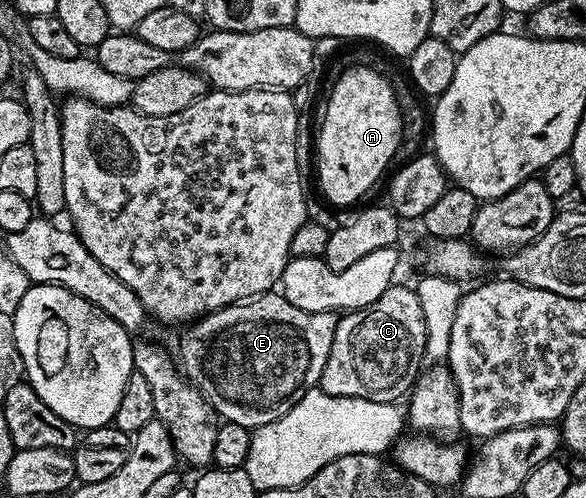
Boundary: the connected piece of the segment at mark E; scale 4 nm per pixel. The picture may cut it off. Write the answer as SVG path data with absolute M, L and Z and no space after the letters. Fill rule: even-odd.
M266 294L264 296L254 296L252 300L244 301L240 304L232 304L226 308L220 308L217 312L208 312L200 320L192 321L188 326L180 329L181 337L177 340L177 352L175 351L175 363L182 376L194 384L203 394L203 398L213 407L222 421L230 420L239 426L250 430L262 428L264 424L275 422L287 414L303 398L303 394L314 391L320 385L323 366L327 366L327 354L331 354L331 342L335 338L338 317L331 312L308 312L299 310L299 306L291 306L287 298L280 294Z

